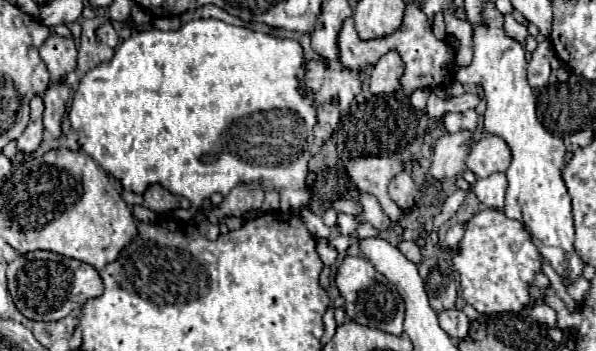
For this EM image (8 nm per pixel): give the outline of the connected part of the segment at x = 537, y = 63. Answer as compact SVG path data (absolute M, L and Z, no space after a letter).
M549 39L541 41L539 47L533 51L533 57L529 61L529 69L527 69L527 77L529 77L529 85L531 87L545 87L549 81L549 61L555 55L553 43Z

